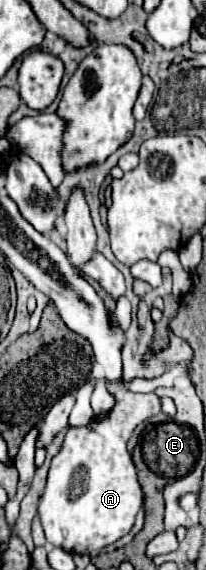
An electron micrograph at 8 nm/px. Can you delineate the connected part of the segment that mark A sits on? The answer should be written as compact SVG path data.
M126 393L116 397L116 405L88 427L72 427L66 433L62 451L52 459L46 491L38 513L46 541L68 553L92 553L104 549L130 533L136 513L142 509L142 489L126 443L144 419L160 411L154 393Z

